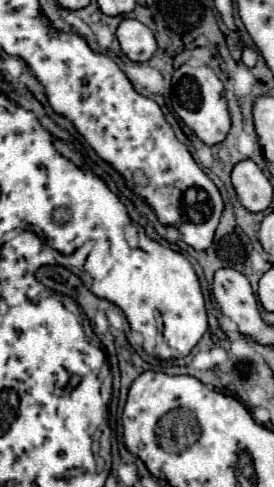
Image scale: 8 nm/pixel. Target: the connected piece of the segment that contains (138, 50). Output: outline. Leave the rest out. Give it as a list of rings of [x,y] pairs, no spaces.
[[[123,19],[117,29],[117,39],[121,43],[123,53],[131,61],[145,63],[151,59],[151,55],[157,49],[157,41],[155,41],[153,31],[149,31],[149,27],[145,27],[137,19]]]

